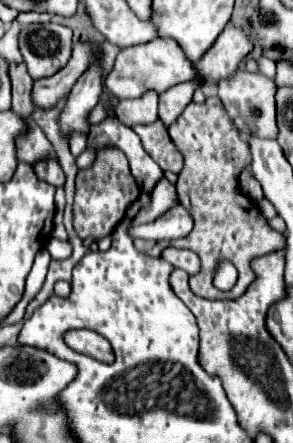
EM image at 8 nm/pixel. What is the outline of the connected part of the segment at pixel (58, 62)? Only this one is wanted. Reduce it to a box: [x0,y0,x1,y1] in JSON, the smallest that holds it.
[19,24,73,78]

